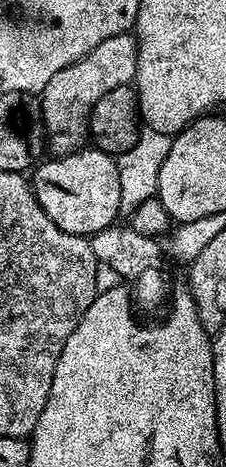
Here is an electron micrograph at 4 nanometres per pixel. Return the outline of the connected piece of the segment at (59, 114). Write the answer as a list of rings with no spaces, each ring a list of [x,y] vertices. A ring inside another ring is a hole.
[[[127,32],[111,36],[104,40],[104,44],[96,44],[96,48],[88,52],[88,56],[68,64],[68,68],[56,72],[56,76],[48,80],[48,84],[40,92],[40,113],[51,155],[72,154],[87,145],[90,113],[92,108],[96,108],[96,100],[100,100],[104,92],[112,92],[112,88],[131,85],[136,76],[137,63],[138,40],[133,33]]]

